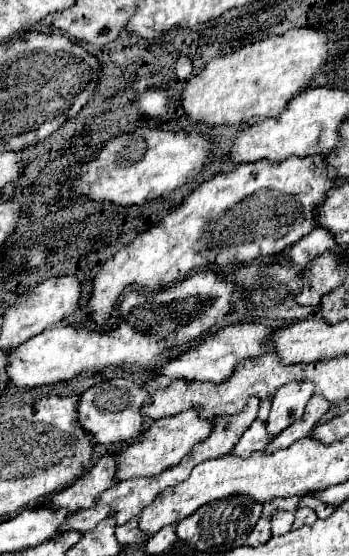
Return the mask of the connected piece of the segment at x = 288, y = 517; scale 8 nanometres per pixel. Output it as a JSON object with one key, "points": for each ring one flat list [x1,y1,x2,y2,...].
{"points":[[276,512,272,516,272,534,274,536,286,534,290,530,288,526,292,526,292,522,294,522,294,512]]}

